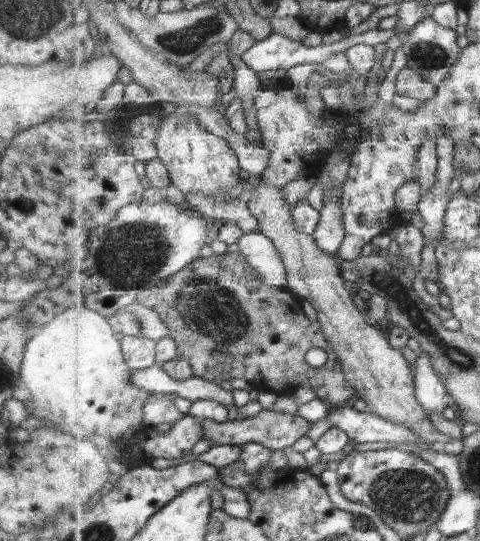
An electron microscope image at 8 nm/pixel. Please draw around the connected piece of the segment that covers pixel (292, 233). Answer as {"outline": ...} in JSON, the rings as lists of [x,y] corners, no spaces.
{"outline":[[[261,180],[249,195],[248,207],[251,209],[253,216],[259,221],[258,230],[265,236],[275,241],[287,269],[287,287],[289,291],[295,292],[312,304],[317,310],[318,321],[322,324],[325,336],[333,345],[333,350],[338,354],[342,361],[342,367],[346,377],[354,384],[357,397],[364,399],[368,406],[367,410],[373,412],[381,418],[386,418],[394,423],[402,424],[413,429],[428,444],[428,448],[438,453],[447,453],[452,455],[461,455],[464,451],[464,439],[458,439],[443,434],[436,429],[432,420],[428,416],[427,410],[419,402],[416,395],[416,382],[414,381],[414,370],[416,363],[409,367],[407,360],[403,358],[401,351],[393,349],[387,336],[381,332],[378,326],[370,324],[361,311],[357,310],[353,302],[353,294],[356,291],[347,283],[342,275],[342,267],[337,263],[335,255],[325,252],[310,234],[302,233],[296,227],[296,220],[292,211],[292,206],[287,202],[284,188],[272,185],[267,181]]]}

